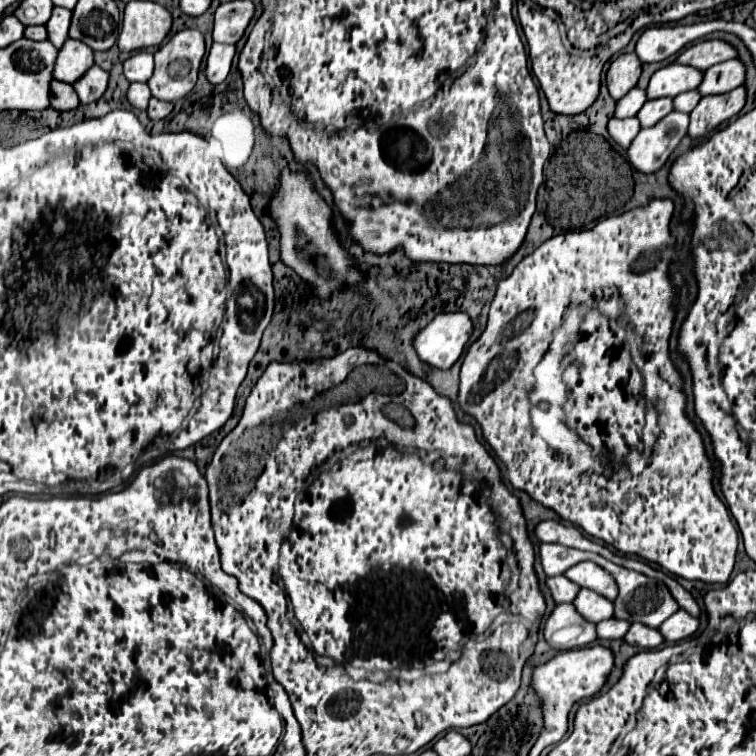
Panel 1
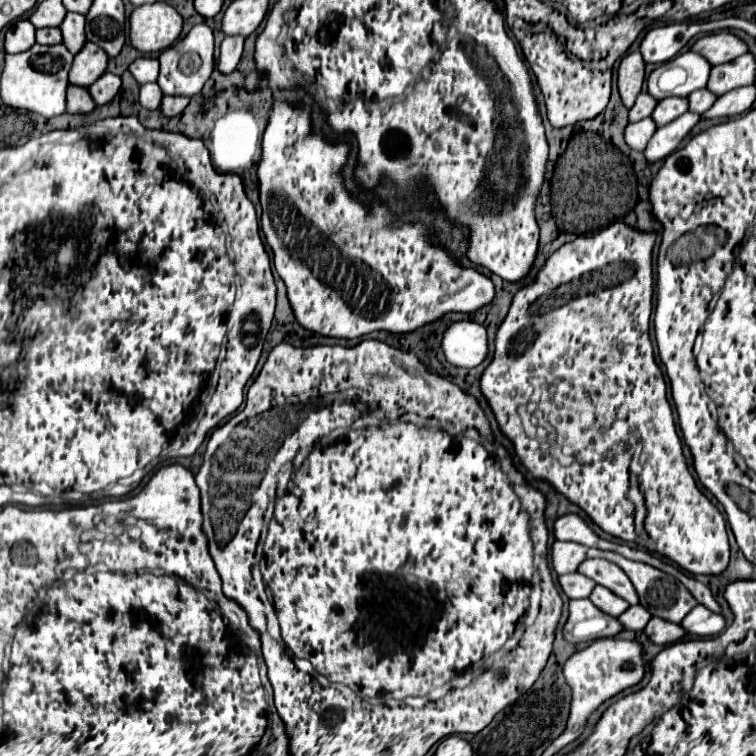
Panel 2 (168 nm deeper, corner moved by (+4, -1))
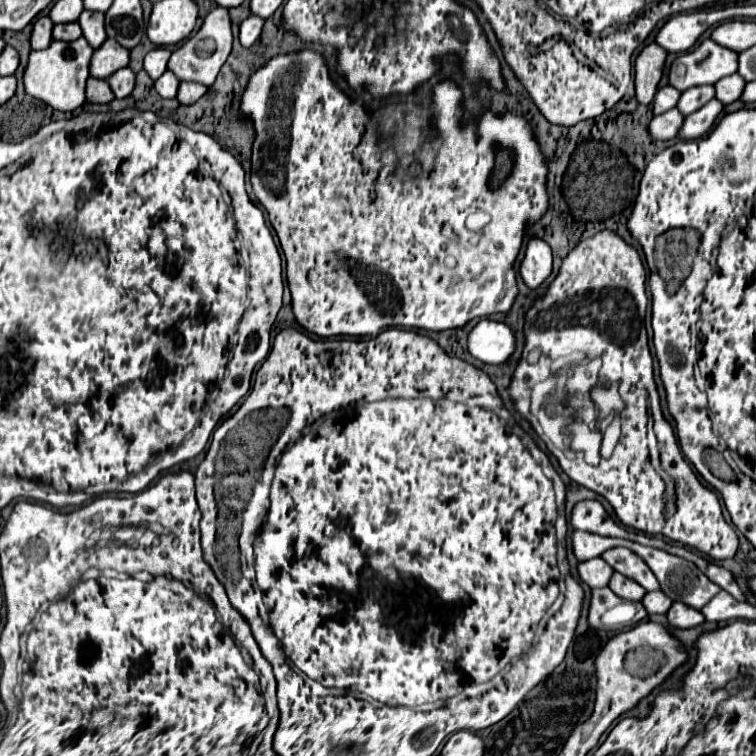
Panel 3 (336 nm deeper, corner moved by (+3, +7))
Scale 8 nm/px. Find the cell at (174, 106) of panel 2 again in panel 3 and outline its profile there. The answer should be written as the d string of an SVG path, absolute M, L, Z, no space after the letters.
M181 83L179 85L179 91L177 91L177 101L181 103L181 105L191 105L191 103L195 103L201 95L205 95L205 91L207 91L207 87L205 85L201 85L201 83Z

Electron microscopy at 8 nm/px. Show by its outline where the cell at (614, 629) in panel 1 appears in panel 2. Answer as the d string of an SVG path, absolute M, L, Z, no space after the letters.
M632 605L628 611L624 611L620 617L618 617L626 629L632 629L632 631L642 631L644 625L652 619L652 613L648 613L648 609L644 609L642 605Z

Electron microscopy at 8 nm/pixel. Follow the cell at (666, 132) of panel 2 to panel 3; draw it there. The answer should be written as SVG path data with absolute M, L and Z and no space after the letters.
M711 99L707 105L703 105L701 109L683 119L681 129L677 131L677 139L697 139L705 135L713 127L713 121L721 111L723 105L717 99Z

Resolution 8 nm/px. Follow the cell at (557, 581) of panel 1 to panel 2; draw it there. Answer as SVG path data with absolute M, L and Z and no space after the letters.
M570 573L560 577L560 587L570 599L584 599L592 593L596 583L590 577L584 577L582 573Z

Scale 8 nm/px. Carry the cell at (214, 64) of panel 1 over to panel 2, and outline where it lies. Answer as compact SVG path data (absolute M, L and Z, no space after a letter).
M226 37L220 47L218 69L222 73L232 73L242 57L242 51L244 51L244 37Z

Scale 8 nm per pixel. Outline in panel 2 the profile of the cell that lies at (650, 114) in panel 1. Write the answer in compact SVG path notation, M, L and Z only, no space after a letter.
M666 97L658 103L658 107L652 113L652 119L656 121L658 127L668 125L676 117L684 115L688 111L688 99L686 97Z

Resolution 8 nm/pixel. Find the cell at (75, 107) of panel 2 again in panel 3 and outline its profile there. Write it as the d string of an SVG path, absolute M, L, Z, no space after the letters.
M89 77L87 87L85 87L85 97L89 103L109 103L113 99L113 93L111 93L107 81Z

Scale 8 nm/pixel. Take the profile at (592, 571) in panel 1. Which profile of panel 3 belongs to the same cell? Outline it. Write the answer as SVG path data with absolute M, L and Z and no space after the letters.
M615 547L615 549L607 549L601 559L613 567L613 571L631 577L635 583L639 583L645 591L657 591L657 579L653 577L653 573L649 573L649 567L629 549L623 547Z

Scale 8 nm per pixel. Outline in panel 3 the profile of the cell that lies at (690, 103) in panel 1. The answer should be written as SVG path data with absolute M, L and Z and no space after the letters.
M737 73L729 75L729 77L723 77L721 81L717 81L713 87L715 87L715 99L721 101L721 103L733 103L737 101L737 97L741 95L741 89L745 85L745 79L741 79Z

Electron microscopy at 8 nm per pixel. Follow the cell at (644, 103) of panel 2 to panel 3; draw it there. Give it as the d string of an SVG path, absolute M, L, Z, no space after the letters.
M671 85L657 89L657 93L655 93L655 97L653 97L653 103L651 103L653 113L663 113L663 111L673 109L675 103L677 103L677 97L679 97L679 95L681 95L681 91L673 89Z

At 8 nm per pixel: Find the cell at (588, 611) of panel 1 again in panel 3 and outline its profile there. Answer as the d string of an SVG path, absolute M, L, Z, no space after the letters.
M613 573L613 577L609 579L609 589L617 593L617 597L627 601L641 601L641 597L645 595L645 589L641 589L641 585L627 577L621 577L621 573Z

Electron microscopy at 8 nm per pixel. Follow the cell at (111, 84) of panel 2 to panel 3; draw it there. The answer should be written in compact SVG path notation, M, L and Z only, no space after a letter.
M123 67L123 69L119 69L117 73L109 75L109 77L107 77L107 83L109 83L109 87L113 89L113 95L115 95L117 99L123 99L123 97L127 97L127 95L133 91L133 87L135 87L135 73L133 73L131 69Z

